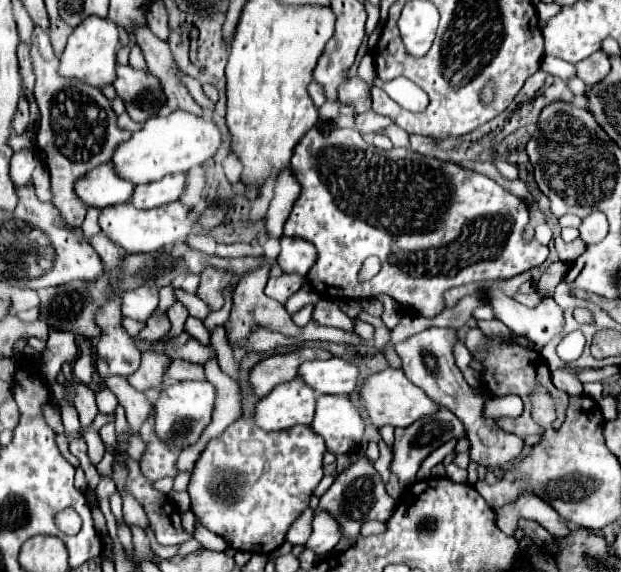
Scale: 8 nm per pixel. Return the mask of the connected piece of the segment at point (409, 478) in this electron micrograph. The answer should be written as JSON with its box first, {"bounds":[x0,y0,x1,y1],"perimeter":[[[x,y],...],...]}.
{"bounds":[390,407,464,487],"perimeter":[[[440,407],[440,411],[436,415],[430,415],[428,419],[418,419],[412,427],[406,429],[396,429],[394,433],[394,445],[392,445],[392,463],[390,463],[390,471],[392,475],[398,479],[400,487],[410,487],[416,481],[416,473],[422,465],[422,461],[440,445],[444,445],[446,441],[450,441],[452,437],[462,437],[464,435],[464,425],[462,421],[450,413],[448,409]]]}

